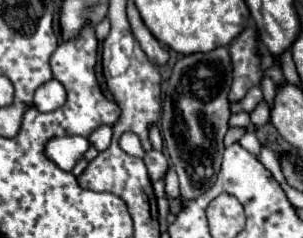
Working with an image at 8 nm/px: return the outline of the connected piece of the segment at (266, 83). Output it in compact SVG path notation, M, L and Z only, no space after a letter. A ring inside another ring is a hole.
M265 75L265 77L261 79L261 91L263 91L263 97L267 99L267 103L269 103L269 107L271 107L273 97L275 97L275 83L273 83L273 79L271 79L269 75Z

